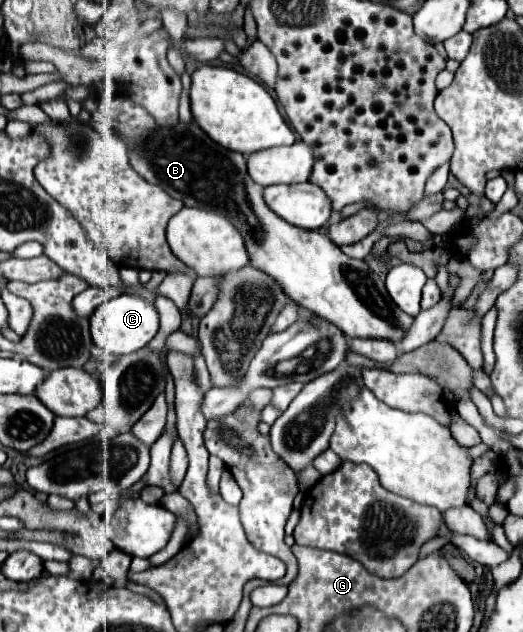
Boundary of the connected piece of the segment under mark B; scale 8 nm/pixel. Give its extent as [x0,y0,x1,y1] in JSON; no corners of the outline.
[129,122,413,344]

